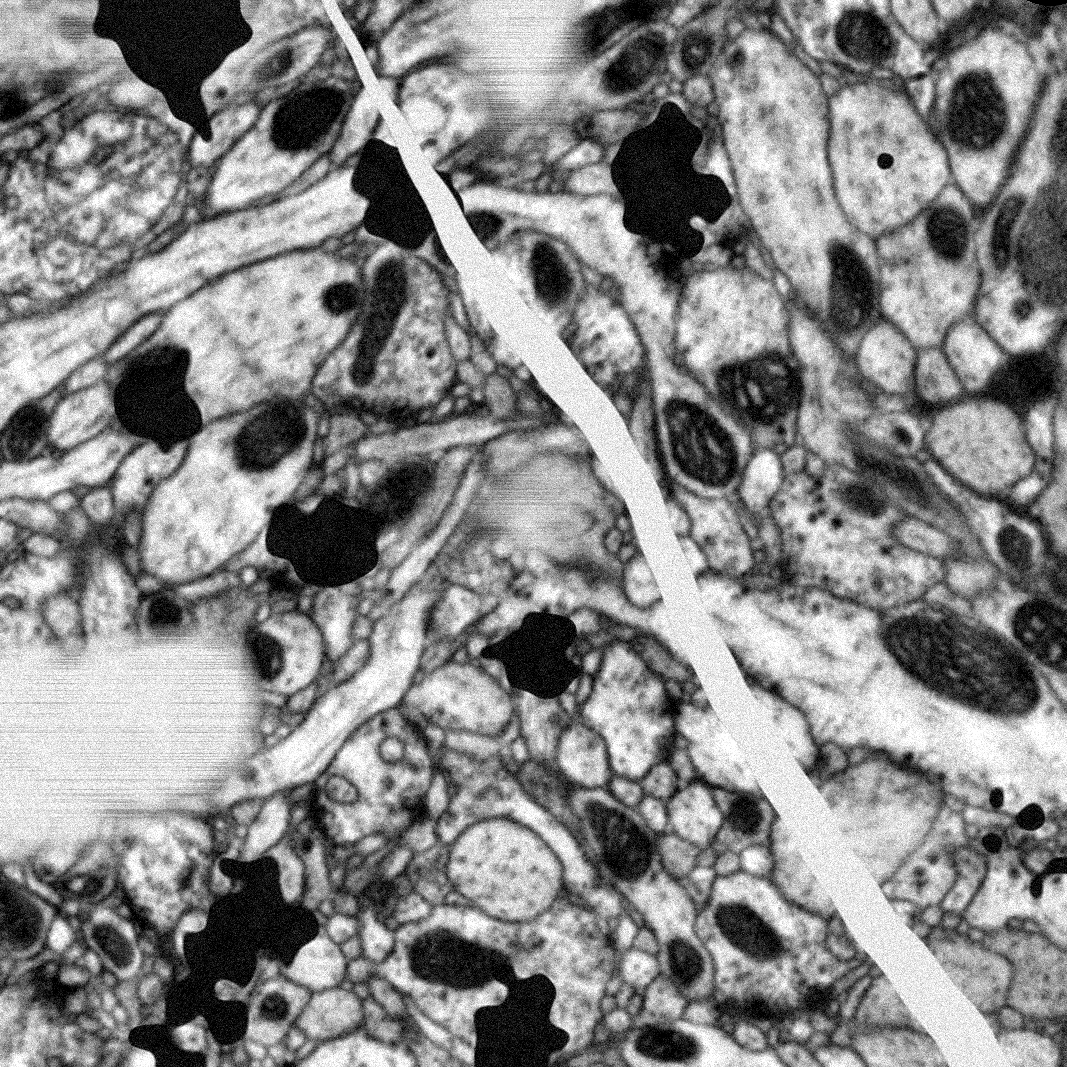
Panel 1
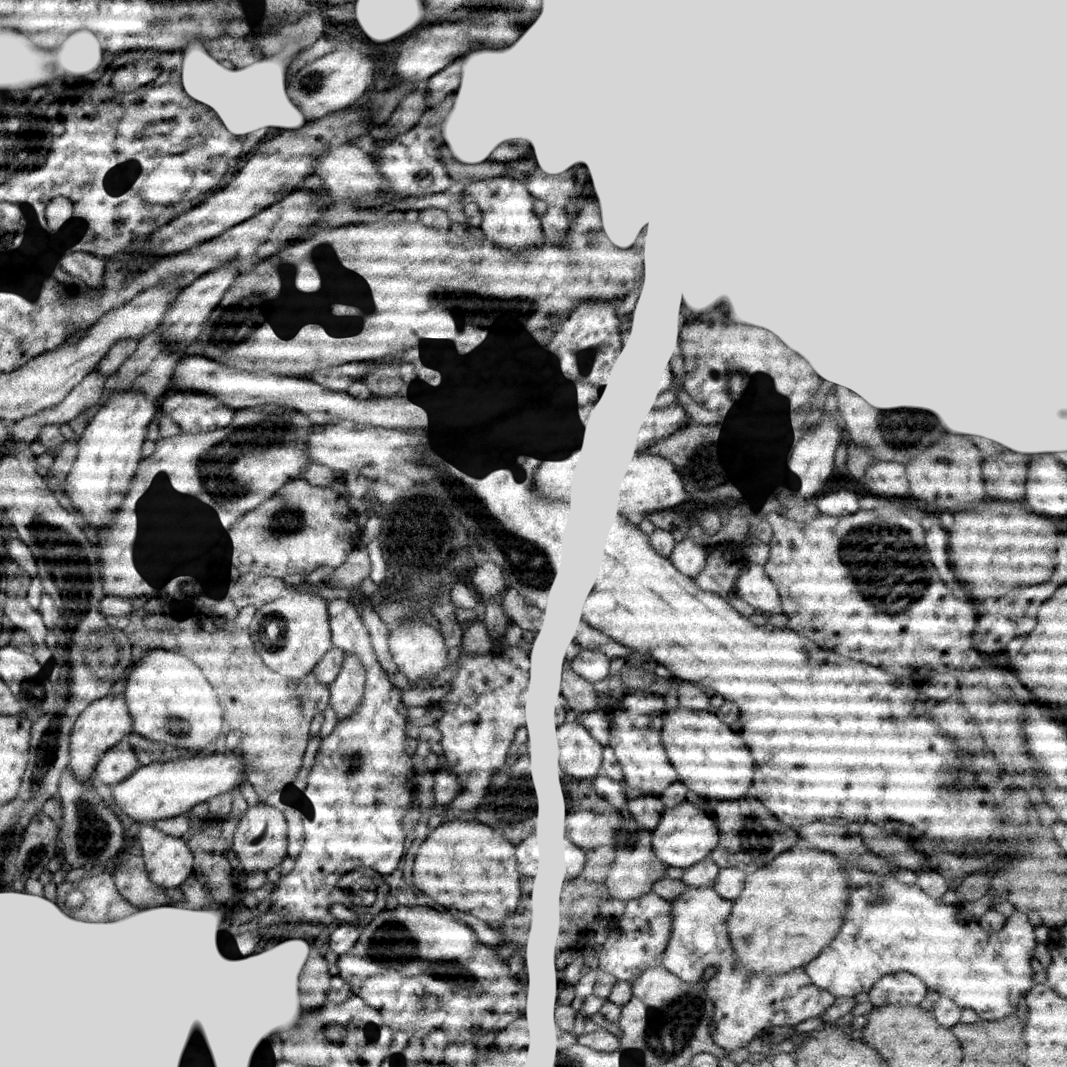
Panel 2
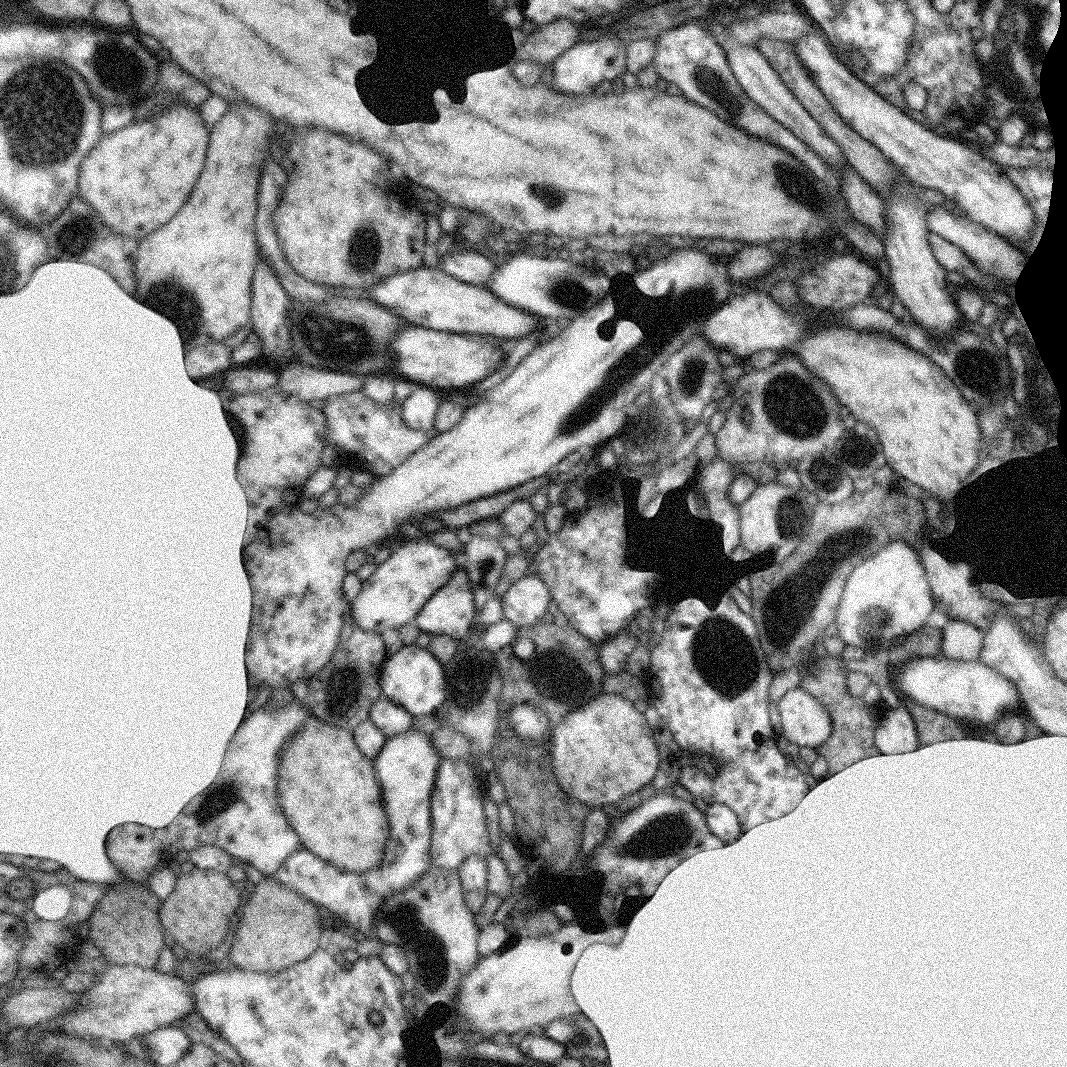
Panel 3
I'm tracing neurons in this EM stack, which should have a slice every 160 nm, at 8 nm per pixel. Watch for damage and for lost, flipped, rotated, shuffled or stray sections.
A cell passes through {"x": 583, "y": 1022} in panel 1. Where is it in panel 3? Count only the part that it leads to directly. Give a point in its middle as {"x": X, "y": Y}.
{"x": 664, "y": 847}

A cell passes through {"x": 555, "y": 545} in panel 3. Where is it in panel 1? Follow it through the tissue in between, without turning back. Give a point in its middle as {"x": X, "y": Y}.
{"x": 486, "y": 791}

